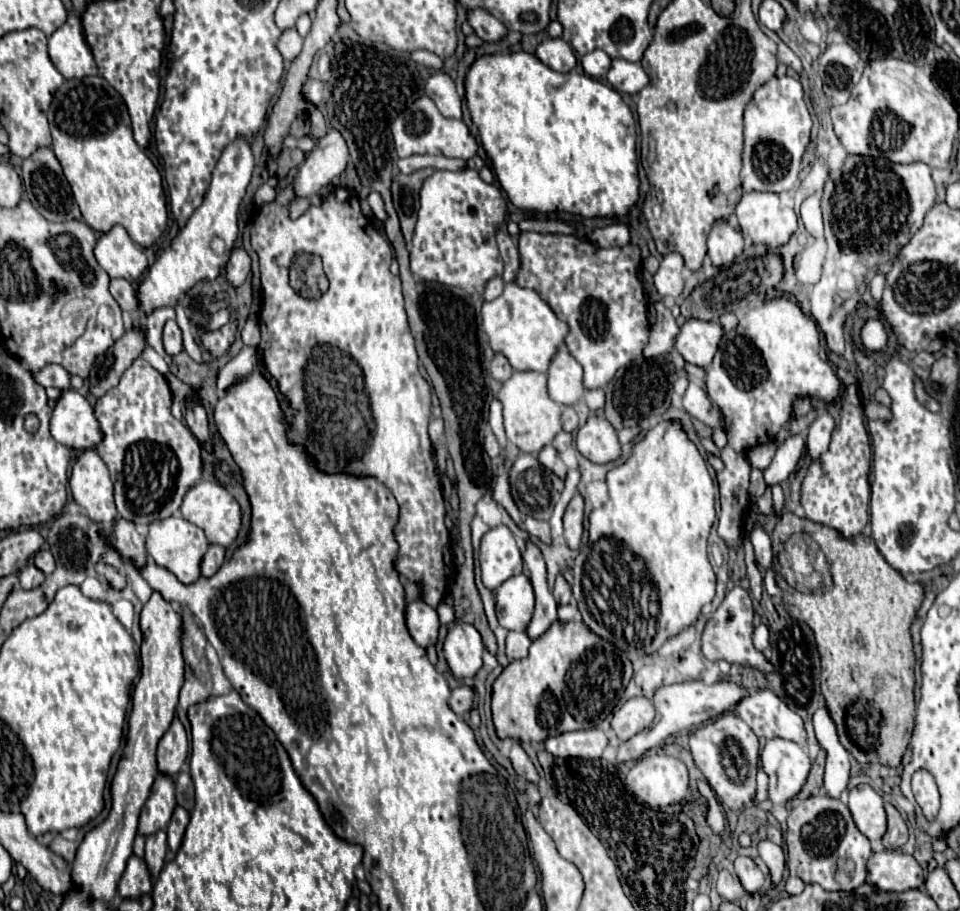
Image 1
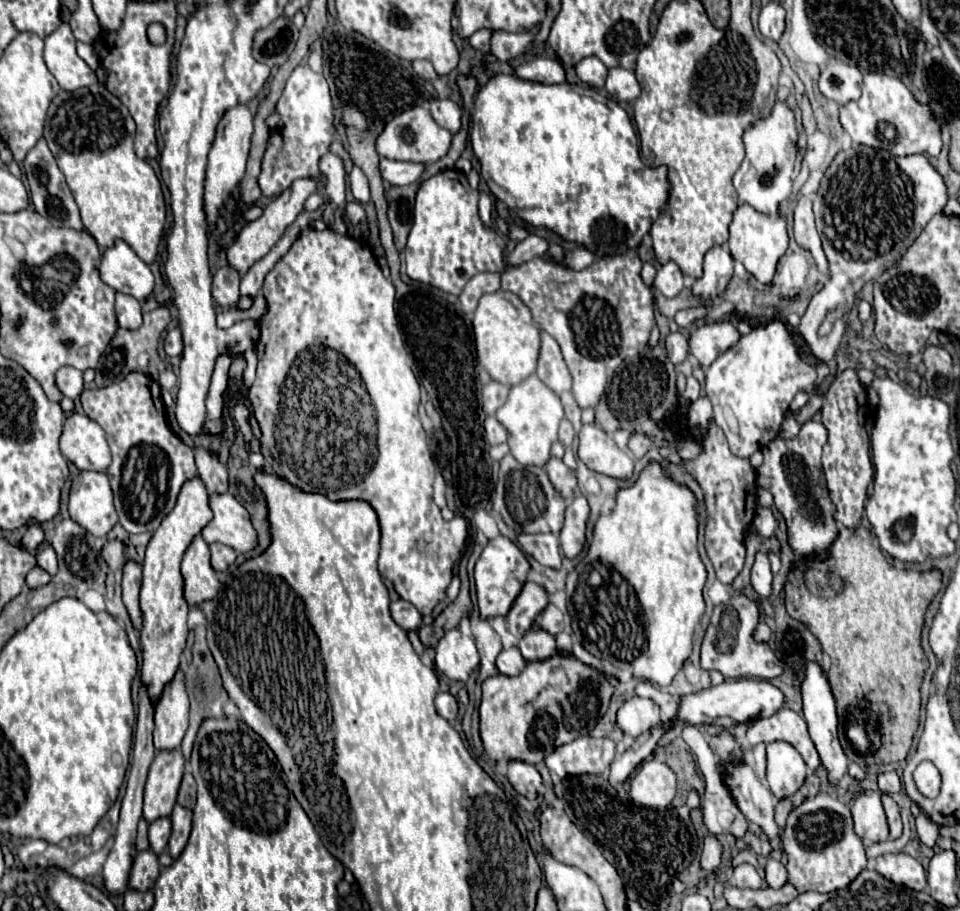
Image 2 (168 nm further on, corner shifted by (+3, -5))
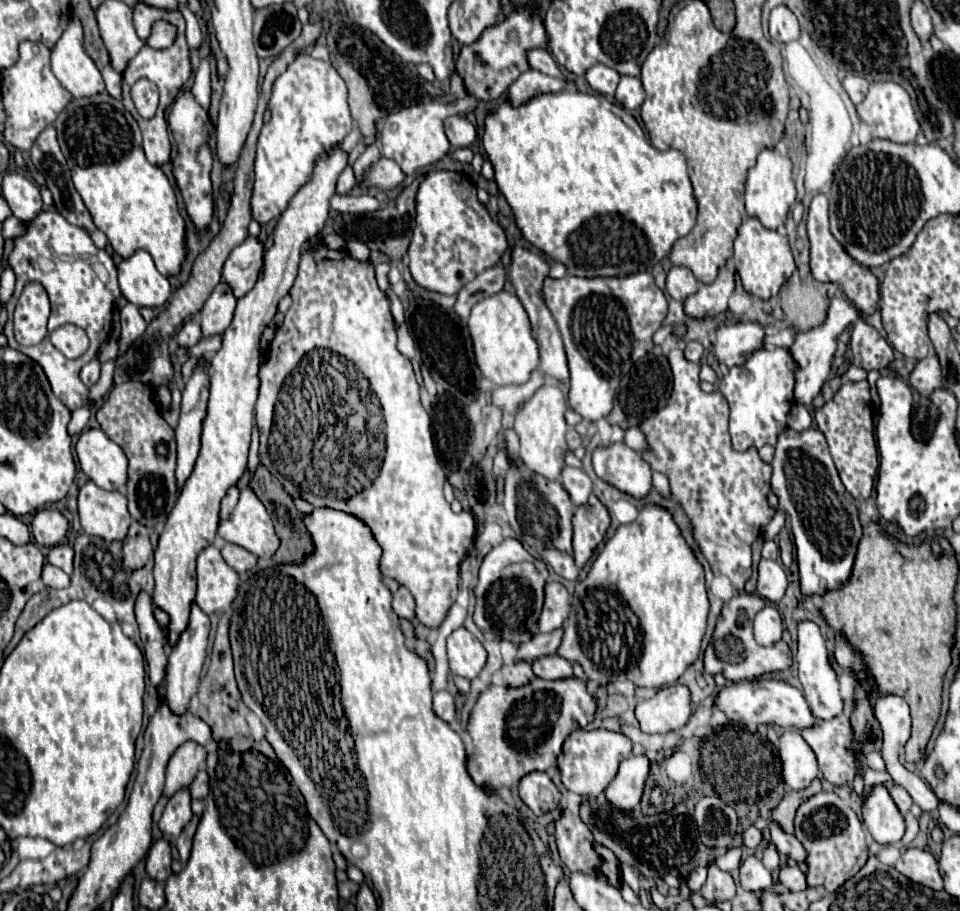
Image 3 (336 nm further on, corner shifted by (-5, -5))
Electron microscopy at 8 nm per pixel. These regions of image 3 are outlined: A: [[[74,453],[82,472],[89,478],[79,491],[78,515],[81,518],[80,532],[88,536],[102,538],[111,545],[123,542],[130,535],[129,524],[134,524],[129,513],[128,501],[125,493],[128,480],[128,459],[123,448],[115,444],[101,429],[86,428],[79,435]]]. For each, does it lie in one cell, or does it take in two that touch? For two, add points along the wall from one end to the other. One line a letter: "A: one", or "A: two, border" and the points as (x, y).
A: two, border (89, 479), (109, 491), (121, 490), (124, 492)

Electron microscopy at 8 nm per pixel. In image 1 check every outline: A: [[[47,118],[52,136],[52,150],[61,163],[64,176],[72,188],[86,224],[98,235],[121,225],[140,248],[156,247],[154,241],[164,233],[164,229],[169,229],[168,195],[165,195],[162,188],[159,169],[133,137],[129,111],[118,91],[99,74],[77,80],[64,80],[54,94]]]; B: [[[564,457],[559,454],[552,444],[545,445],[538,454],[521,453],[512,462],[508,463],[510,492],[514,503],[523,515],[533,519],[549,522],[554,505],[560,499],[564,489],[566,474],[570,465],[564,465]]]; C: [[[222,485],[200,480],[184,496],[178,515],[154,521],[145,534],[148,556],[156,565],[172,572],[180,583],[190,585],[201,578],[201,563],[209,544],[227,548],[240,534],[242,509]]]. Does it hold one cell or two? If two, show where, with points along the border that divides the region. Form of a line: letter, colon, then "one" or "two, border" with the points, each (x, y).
A: one
B: two, border (537, 454), (537, 460), (563, 480)
C: two, border (179, 514), (193, 522), (205, 534), (209, 543)

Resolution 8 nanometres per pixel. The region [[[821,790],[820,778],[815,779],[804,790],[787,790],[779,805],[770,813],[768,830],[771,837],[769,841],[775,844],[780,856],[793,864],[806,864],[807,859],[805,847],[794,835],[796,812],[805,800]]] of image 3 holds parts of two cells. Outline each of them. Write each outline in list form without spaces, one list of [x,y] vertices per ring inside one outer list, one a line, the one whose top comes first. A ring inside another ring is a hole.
[[[820,778],[804,790],[787,790],[779,805],[770,813],[770,821],[776,822],[786,834],[794,835],[794,819],[799,806],[822,790]]]
[[[769,820],[768,823],[771,834],[769,841],[775,844],[778,854],[793,864],[806,864],[807,851],[795,835],[786,834],[776,822]]]

